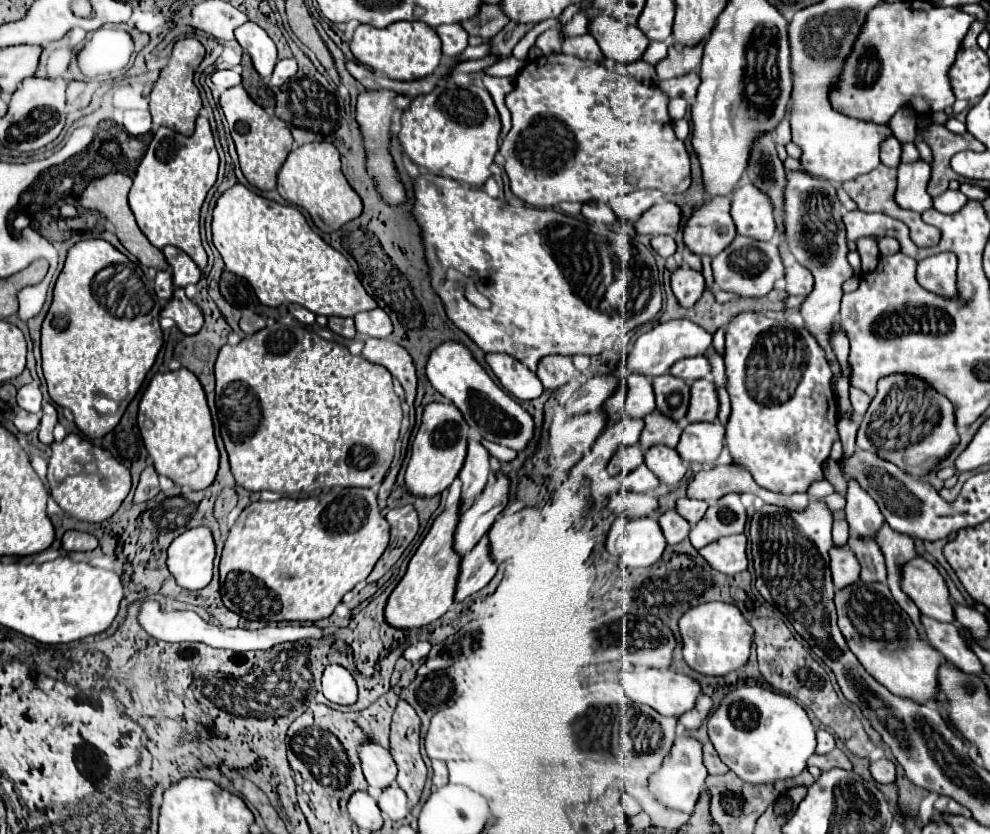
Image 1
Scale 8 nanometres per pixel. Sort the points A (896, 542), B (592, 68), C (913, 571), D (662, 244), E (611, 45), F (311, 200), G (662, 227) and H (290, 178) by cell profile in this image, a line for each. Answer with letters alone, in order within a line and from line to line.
A
B
C
D
E
F H
G

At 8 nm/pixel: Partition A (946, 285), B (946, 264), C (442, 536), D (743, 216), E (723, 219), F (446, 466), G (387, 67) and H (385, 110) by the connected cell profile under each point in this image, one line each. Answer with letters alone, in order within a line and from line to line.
A B
C
D
E
F
G
H

